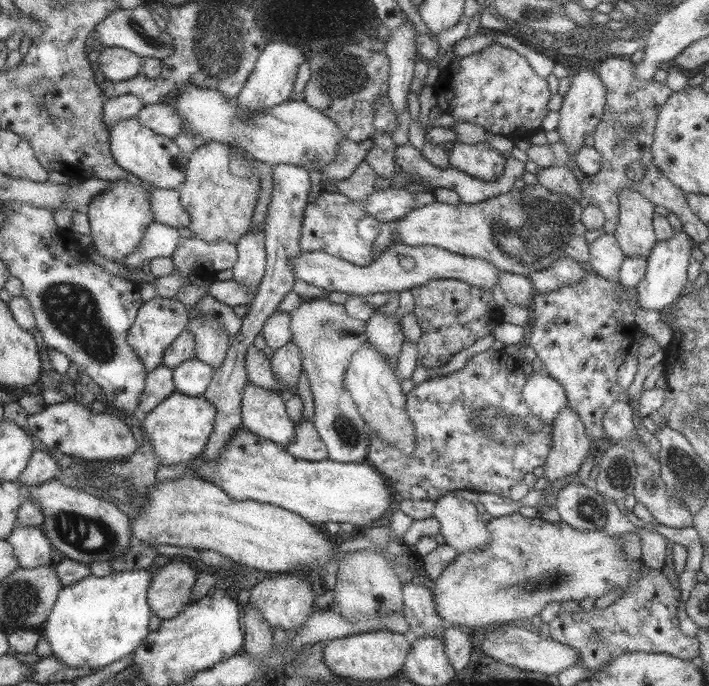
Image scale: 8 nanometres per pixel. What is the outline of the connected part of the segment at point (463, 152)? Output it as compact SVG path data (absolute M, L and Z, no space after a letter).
M478 142L477 145L455 144L448 153L449 167L482 181L494 181L506 166L507 154L503 154L503 150L496 150L490 142Z

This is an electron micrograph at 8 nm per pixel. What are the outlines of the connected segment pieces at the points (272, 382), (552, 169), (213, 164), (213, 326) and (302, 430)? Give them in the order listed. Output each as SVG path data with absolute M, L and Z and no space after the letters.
M253 345L246 350L246 380L269 391L279 391L280 382L271 370L270 360Z
M548 166L540 168L536 172L536 181L547 190L555 191L555 194L565 194L574 199L580 205L585 206L583 197L581 197L578 180L571 174L571 171L565 166Z
M223 143L199 145L189 154L185 181L178 187L179 204L189 215L187 228L191 234L205 242L227 241L236 244L238 238L250 228L260 193L257 170L250 168L250 177L238 177L230 170L232 150Z
M189 317L185 328L194 335L195 357L214 369L219 367L228 349L226 330L219 323L201 317Z
M304 417L292 422L295 438L285 446L285 450L294 458L302 459L306 462L316 462L326 460L326 445L319 439L318 432L315 432L313 424Z

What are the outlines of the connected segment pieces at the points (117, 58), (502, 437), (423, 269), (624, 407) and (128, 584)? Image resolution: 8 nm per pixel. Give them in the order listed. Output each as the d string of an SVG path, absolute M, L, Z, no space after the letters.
M99 47L100 54L94 63L98 70L113 82L140 78L142 58L119 47Z
M491 348L479 352L467 358L463 368L452 374L428 377L406 394L407 419L415 428L413 454L403 455L397 447L384 445L383 440L369 431L370 446L365 460L391 481L392 490L400 499L434 501L447 491L463 489L507 498L511 486L521 483L527 472L537 466L544 467L545 458L553 448L551 429L545 430L539 424L522 399L525 382L517 359Z
M401 242L387 246L379 257L367 266L355 266L321 251L299 251L289 259L289 262L294 280L303 280L305 284L313 284L332 294L343 292L343 294L351 293L359 296L373 293L399 293L437 279L459 280L481 290L492 290L498 275L498 270L481 258L459 256L436 246L412 247Z
M615 402L605 410L605 414L601 418L601 427L603 427L605 438L611 440L625 440L625 438L639 440L632 424L632 410L626 402Z
M145 569L123 572L111 570L105 576L90 575L74 582L73 585L61 588L54 609L51 610L50 616L46 618L46 625L40 631L50 644L52 655L67 666L95 670L133 653L139 645L145 643L149 632L147 624L150 605L146 602L146 594L150 588L150 579L151 576Z

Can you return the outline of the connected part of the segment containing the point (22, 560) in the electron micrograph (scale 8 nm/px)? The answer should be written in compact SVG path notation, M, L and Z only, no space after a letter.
M17 525L6 542L14 548L19 569L33 569L50 564L51 543L43 530L39 532L37 528L19 528Z

